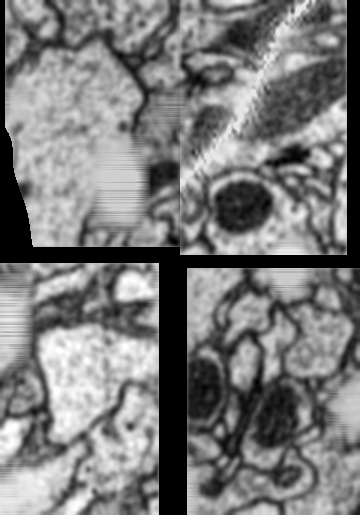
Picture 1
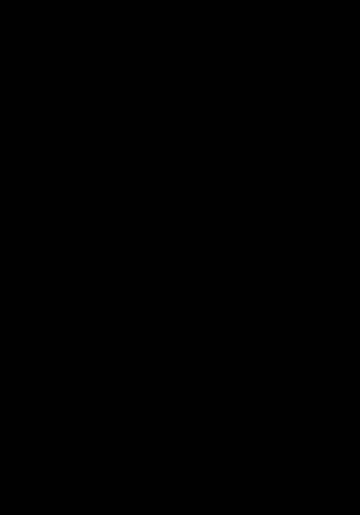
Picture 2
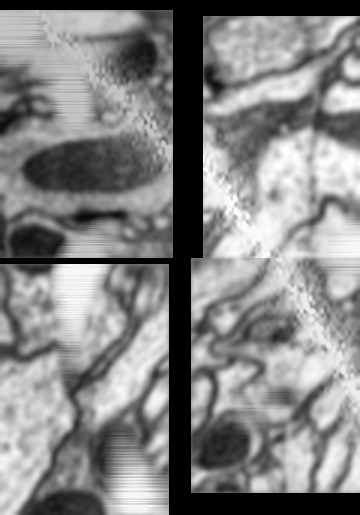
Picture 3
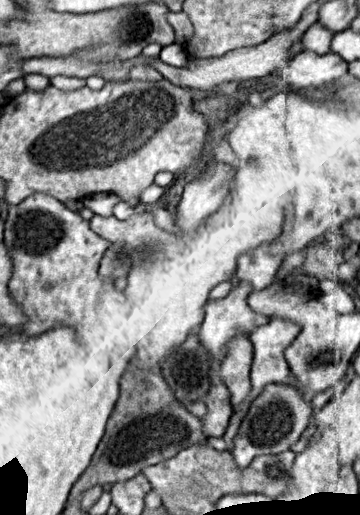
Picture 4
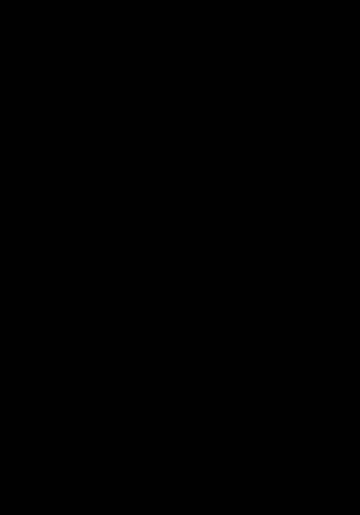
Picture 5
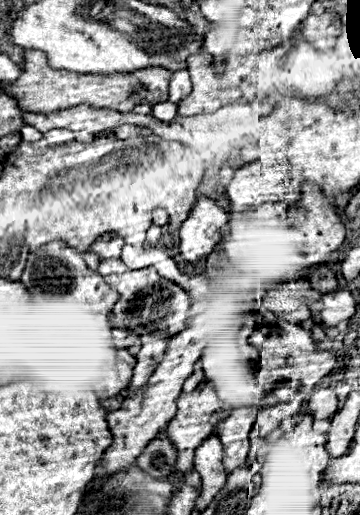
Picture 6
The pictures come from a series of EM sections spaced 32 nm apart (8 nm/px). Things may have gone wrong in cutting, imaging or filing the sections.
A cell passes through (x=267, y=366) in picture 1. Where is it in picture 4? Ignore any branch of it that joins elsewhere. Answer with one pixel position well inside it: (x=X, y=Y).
(x=271, y=367)

